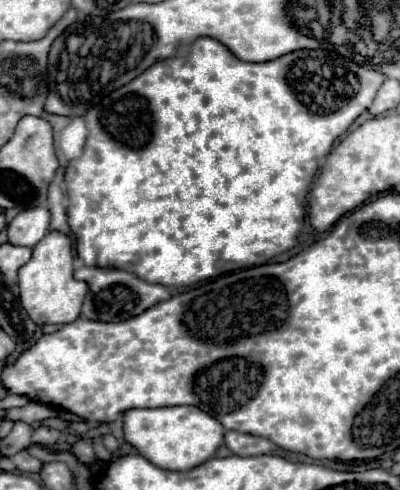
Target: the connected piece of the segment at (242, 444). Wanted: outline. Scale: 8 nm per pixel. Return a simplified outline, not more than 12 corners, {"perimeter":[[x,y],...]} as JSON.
{"perimeter":[[225,432],[225,444],[239,456],[271,452],[267,438]]}

